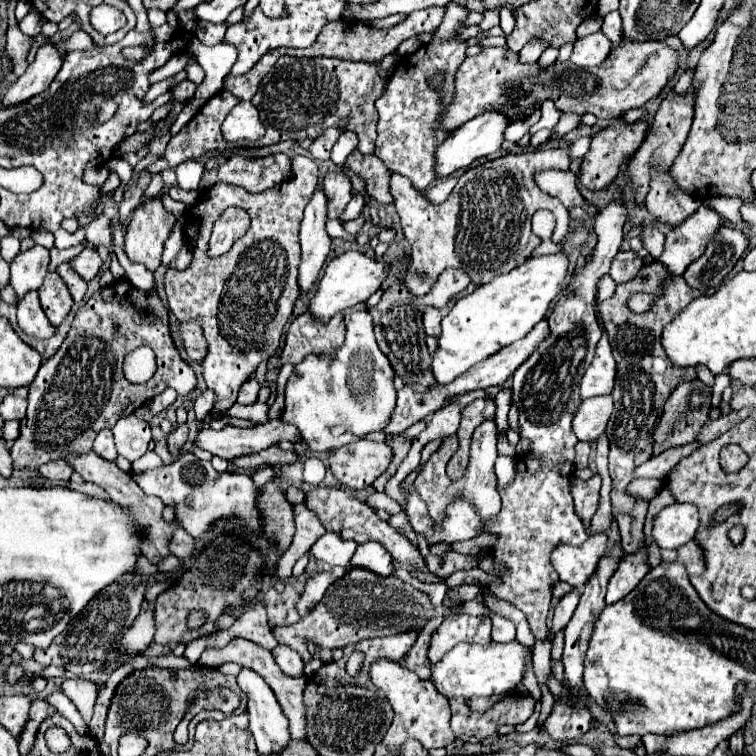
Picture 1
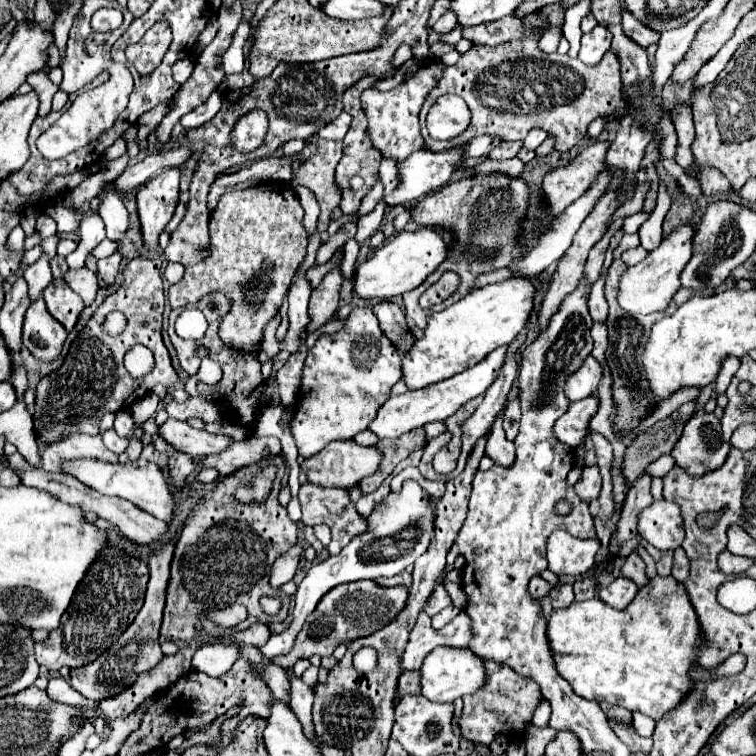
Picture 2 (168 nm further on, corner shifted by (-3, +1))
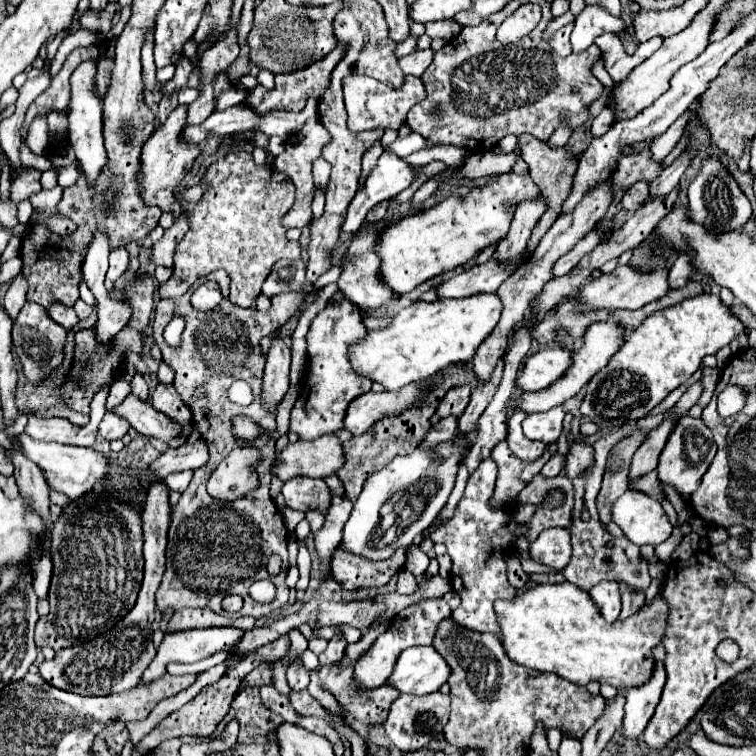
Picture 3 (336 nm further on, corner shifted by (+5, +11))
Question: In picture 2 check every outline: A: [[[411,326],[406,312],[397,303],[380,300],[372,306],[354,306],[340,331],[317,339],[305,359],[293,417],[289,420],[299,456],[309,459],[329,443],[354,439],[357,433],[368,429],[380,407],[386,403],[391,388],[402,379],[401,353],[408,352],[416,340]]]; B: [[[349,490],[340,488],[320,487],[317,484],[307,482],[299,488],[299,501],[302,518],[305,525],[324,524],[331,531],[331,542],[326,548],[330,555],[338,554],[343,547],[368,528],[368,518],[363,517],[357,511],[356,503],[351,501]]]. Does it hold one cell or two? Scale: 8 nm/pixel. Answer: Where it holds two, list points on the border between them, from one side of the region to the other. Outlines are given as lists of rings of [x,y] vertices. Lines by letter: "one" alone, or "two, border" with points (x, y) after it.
A: two, border (371, 306), (380, 331), (400, 353)
B: one

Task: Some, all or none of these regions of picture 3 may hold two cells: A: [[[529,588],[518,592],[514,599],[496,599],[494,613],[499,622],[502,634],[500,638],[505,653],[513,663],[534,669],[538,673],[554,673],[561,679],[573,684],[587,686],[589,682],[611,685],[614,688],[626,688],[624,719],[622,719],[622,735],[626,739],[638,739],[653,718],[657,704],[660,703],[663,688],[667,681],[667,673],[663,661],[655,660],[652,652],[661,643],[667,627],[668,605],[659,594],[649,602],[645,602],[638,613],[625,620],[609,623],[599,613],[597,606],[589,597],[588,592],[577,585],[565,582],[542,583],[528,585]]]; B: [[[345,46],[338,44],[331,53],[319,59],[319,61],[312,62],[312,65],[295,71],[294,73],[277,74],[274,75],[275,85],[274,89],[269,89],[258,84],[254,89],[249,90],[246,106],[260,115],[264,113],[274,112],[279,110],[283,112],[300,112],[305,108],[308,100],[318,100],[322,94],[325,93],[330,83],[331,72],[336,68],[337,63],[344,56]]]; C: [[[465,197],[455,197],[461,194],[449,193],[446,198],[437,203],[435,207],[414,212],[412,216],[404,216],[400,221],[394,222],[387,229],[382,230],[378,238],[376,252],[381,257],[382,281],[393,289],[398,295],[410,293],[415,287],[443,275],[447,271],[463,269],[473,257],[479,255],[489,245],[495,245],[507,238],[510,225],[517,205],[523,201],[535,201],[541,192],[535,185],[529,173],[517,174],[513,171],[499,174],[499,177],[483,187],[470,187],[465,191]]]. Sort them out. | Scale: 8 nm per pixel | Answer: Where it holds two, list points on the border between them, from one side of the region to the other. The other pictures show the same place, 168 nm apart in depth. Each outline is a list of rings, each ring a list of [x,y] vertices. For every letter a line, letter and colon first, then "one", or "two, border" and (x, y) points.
A: two, border (656, 661), (653, 664), (651, 675), (643, 684), (627, 689)
B: one
C: one

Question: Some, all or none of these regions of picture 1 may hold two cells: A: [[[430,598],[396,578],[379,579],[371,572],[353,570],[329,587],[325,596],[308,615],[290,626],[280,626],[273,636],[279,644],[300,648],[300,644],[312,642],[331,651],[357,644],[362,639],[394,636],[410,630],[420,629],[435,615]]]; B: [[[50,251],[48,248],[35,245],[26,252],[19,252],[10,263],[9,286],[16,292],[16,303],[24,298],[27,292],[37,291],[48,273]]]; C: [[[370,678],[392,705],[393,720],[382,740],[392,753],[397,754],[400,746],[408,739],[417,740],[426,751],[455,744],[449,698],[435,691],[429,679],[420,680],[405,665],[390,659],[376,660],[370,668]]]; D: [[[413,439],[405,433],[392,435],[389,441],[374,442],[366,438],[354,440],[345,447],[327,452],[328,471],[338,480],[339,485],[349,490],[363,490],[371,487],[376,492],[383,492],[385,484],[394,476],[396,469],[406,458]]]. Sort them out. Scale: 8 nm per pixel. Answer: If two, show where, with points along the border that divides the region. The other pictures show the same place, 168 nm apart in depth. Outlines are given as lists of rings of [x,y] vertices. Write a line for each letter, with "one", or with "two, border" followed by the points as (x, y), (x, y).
A: one
B: one
C: one
D: two, border (387, 441), (387, 446), (392, 453), (391, 459), (371, 486)

